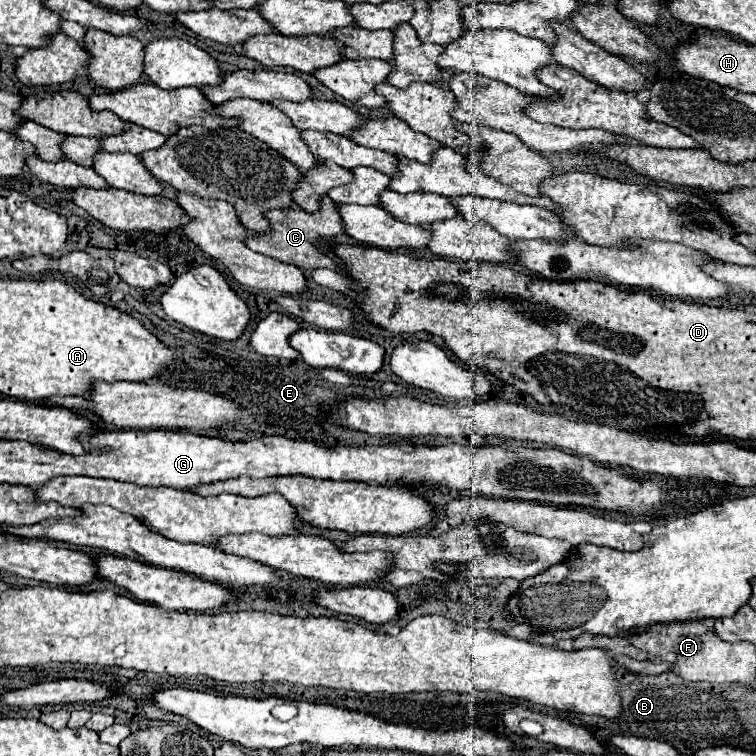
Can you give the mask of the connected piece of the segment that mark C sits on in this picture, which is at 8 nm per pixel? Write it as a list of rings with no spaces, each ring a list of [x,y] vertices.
[[[330,196],[322,198],[320,212],[308,214],[300,208],[296,208],[296,210],[274,210],[274,212],[268,212],[266,218],[272,224],[272,232],[254,234],[246,242],[254,252],[272,256],[272,258],[286,262],[286,264],[294,264],[294,266],[302,268],[304,272],[312,272],[316,268],[332,268],[332,270],[340,268],[334,254],[322,250],[322,240],[334,240],[334,238],[346,234],[346,226],[342,222],[342,216],[338,214],[338,204]]]

